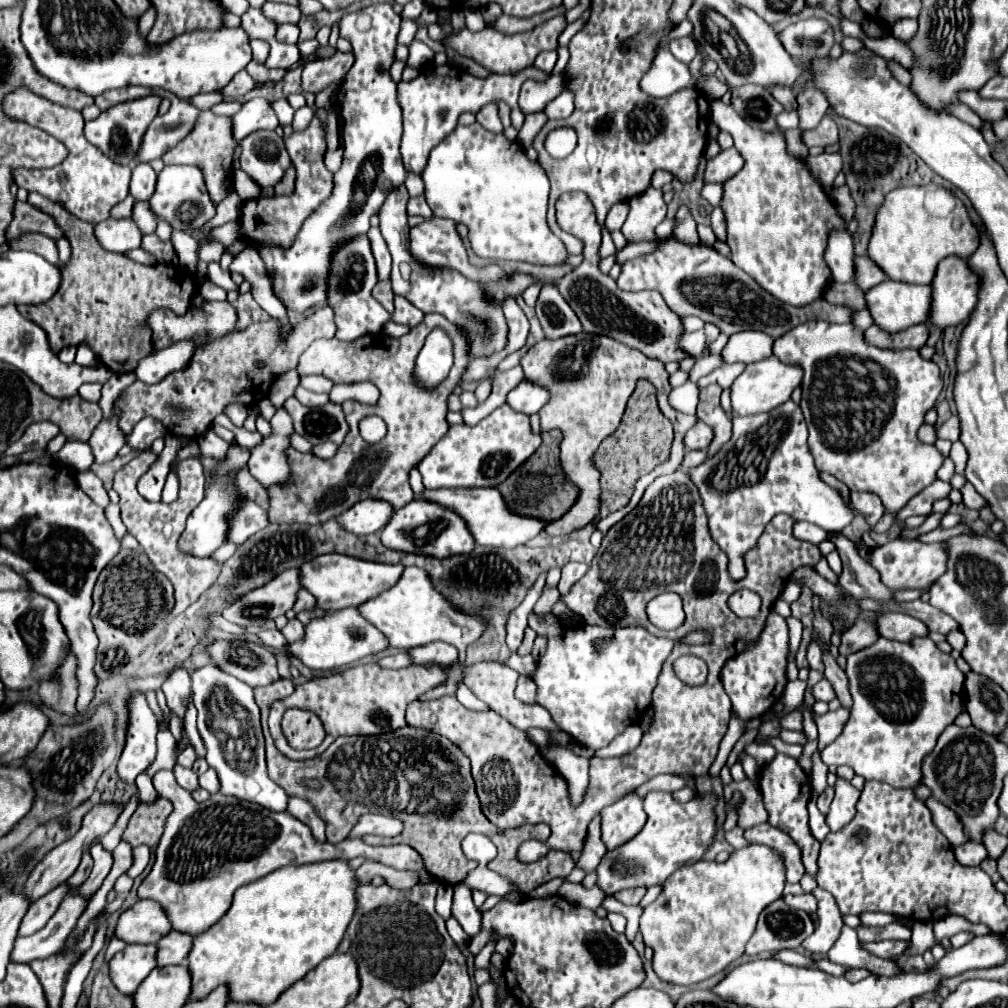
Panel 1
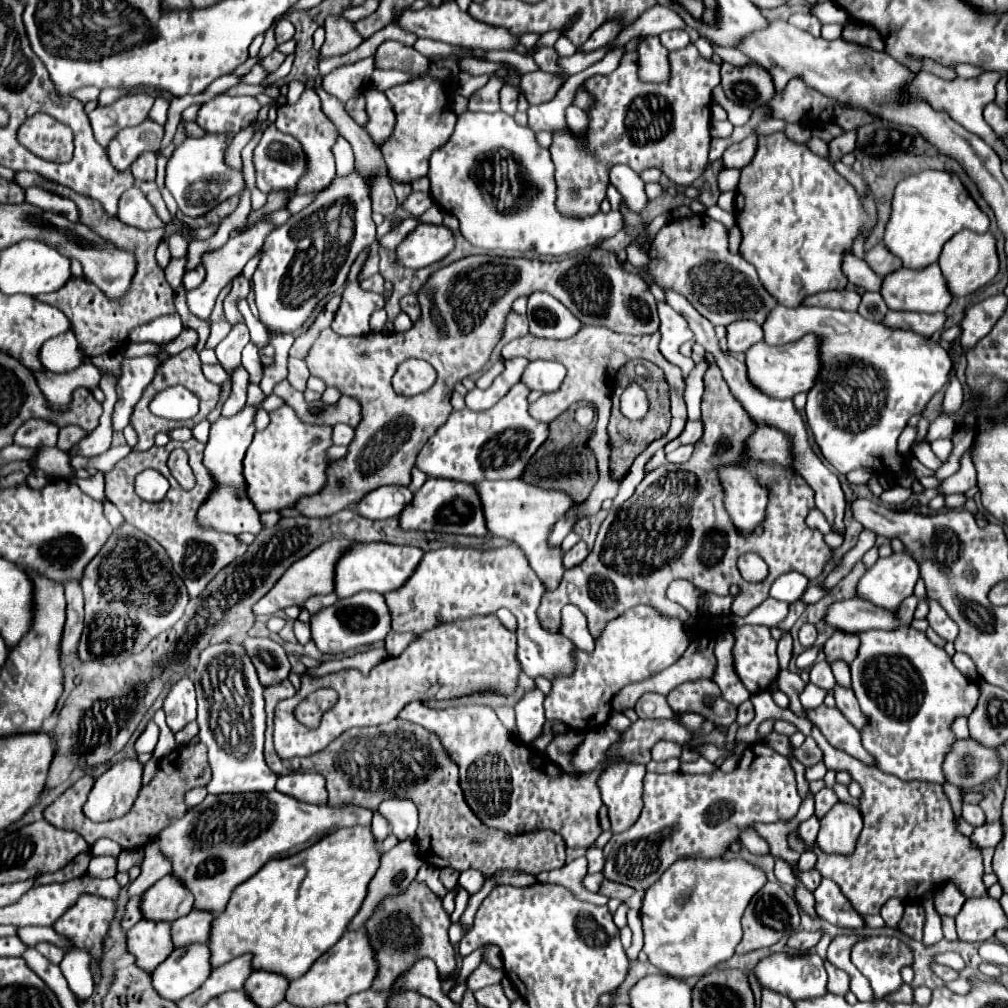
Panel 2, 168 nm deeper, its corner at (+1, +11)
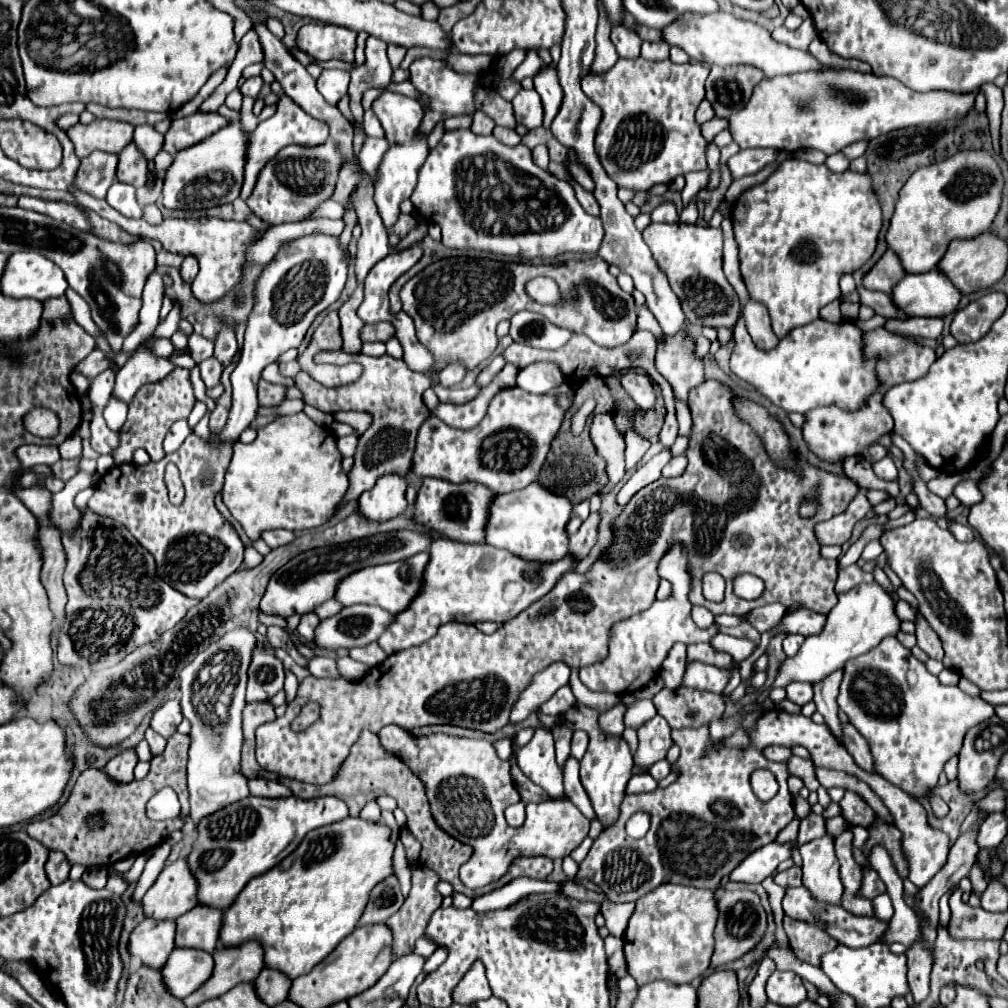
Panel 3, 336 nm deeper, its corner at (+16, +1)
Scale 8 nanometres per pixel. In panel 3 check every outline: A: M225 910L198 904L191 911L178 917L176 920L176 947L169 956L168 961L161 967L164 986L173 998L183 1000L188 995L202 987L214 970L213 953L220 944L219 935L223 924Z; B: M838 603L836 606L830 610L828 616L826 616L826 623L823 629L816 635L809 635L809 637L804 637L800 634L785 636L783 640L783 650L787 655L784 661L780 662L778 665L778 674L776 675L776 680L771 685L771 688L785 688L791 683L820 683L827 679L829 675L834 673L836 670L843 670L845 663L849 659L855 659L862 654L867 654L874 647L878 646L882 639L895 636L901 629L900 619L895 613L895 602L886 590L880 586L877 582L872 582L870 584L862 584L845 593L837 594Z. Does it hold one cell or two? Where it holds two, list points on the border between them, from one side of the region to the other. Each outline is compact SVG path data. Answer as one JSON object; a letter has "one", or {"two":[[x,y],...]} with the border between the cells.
{"A":{"two":[[176,946],[200,948],[212,954]]},"B":{"two":[[805,637],[799,649],[787,657]]}}

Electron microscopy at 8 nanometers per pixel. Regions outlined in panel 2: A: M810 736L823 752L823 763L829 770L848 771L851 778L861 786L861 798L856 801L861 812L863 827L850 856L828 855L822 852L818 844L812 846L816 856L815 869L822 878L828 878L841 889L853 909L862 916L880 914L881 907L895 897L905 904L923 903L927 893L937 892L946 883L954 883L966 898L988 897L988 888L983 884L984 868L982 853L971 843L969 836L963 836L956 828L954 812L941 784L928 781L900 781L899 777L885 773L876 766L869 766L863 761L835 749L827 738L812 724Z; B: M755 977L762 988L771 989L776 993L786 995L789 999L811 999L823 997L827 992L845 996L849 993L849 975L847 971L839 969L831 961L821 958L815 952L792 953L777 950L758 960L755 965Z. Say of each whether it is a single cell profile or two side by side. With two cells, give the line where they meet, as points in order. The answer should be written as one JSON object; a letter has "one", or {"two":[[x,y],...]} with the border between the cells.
{"A":"one","B":{"two":[[824,959],[824,968],[827,973],[826,988],[828,991]]}}

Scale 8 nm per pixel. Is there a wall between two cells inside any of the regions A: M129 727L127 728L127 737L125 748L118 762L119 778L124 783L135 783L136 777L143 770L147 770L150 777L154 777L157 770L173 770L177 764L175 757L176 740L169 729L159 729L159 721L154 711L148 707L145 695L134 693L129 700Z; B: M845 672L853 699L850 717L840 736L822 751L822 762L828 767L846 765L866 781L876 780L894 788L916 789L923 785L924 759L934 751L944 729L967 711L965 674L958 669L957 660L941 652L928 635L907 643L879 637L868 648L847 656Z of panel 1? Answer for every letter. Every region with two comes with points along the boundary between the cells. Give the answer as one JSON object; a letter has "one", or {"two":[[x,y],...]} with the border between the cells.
{"A":{"two":[[159,729],[156,734],[156,755],[147,769]]},"B":"one"}

